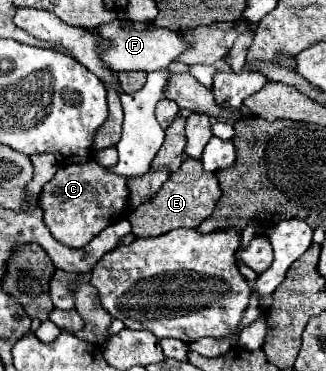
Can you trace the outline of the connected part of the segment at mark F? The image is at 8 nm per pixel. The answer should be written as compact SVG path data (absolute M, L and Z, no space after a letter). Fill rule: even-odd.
M115 19L113 23L101 25L95 29L101 37L111 41L111 47L103 53L103 63L111 67L113 71L161 71L167 69L171 63L177 61L177 57L187 51L187 43L179 39L179 35L171 29L159 29L149 23L137 23L137 21L119 21ZM139 67L149 67L149 69L139 69Z

